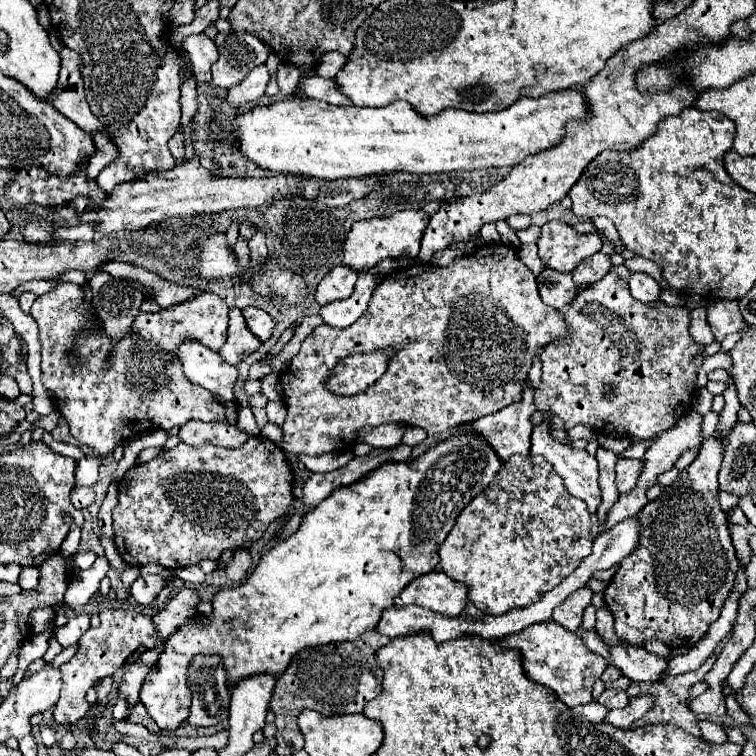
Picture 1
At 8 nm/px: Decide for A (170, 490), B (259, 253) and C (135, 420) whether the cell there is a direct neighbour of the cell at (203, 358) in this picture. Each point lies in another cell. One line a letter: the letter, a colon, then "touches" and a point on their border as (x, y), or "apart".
A: apart
B: apart
C: touches (195, 382)

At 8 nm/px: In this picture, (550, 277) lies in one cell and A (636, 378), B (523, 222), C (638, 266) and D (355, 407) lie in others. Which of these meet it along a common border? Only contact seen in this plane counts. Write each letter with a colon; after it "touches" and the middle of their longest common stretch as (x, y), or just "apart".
A: touches (571, 302)
B: apart
C: apart
D: touches (542, 299)

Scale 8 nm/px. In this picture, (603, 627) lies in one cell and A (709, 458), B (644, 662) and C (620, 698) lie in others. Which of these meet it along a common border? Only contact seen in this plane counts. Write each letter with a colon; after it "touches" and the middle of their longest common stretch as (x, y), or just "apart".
A: touches (614, 627)
B: touches (619, 643)
C: apart

